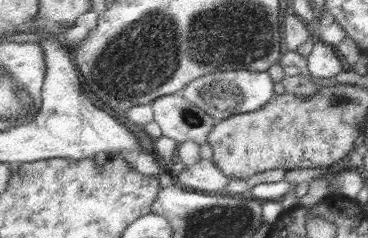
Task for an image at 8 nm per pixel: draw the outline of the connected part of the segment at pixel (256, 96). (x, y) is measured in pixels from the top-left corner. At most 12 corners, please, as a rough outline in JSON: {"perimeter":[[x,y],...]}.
{"perimeter":[[267,72],[207,74],[182,93],[218,124],[275,97]]}

